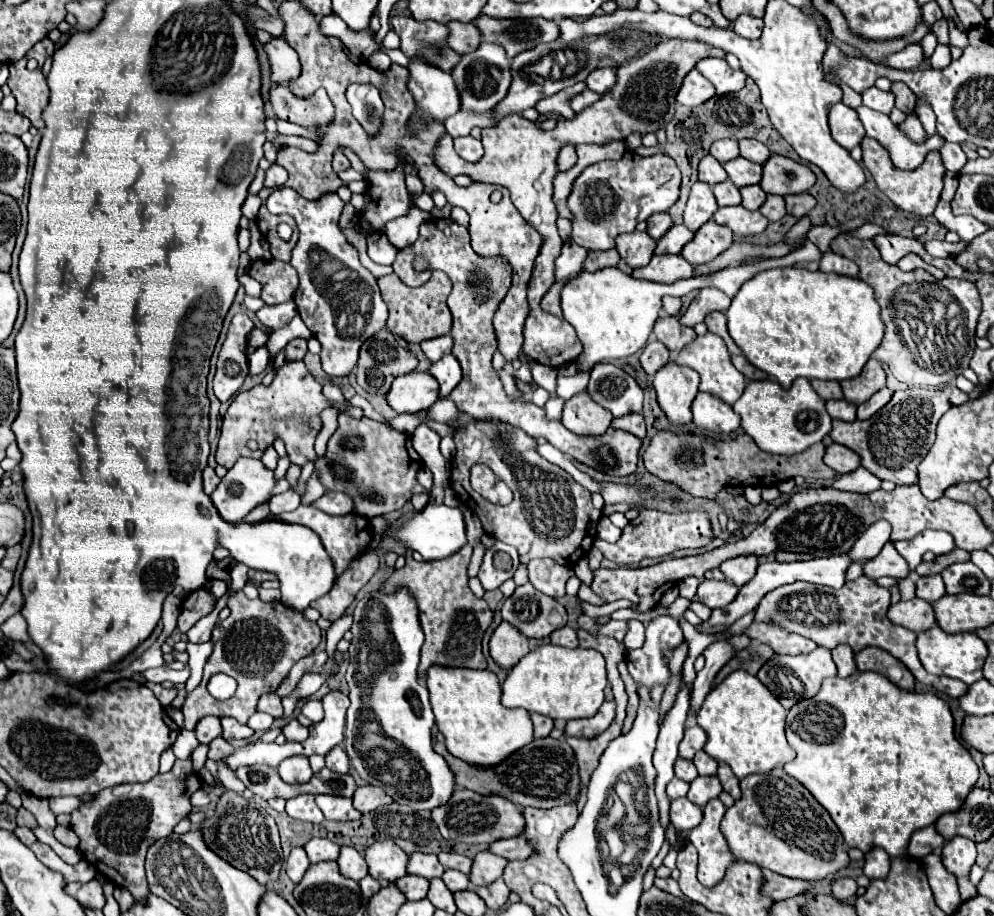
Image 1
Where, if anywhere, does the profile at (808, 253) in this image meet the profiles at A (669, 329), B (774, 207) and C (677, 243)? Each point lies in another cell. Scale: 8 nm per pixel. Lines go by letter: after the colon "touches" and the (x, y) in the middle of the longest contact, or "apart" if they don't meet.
A: touches (654, 324)
B: apart
C: apart

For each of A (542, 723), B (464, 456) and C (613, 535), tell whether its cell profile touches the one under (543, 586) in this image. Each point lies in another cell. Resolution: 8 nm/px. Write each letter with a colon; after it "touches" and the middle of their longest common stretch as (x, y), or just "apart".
A: apart
B: touches (550, 558)
C: apart

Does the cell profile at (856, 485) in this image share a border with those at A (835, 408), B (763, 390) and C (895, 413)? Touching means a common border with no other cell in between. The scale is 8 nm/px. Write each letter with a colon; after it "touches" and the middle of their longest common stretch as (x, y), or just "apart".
A: apart
B: apart
C: touches (871, 472)

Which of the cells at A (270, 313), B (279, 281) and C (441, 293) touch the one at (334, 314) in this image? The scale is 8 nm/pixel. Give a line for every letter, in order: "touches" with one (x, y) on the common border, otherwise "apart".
A: touches (296, 305)
B: touches (297, 276)
C: touches (384, 301)

